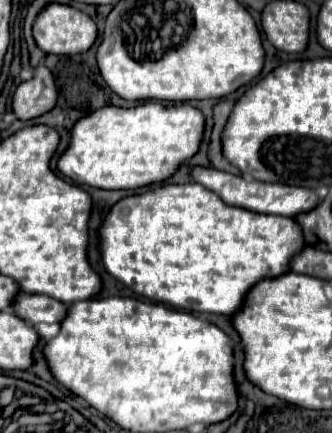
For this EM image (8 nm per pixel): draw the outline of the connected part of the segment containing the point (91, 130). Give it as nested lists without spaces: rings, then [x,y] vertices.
[[[142,102],[136,108],[116,108],[106,106],[104,110],[96,110],[76,122],[72,130],[72,142],[70,148],[62,154],[58,160],[58,170],[82,186],[102,188],[102,190],[138,190],[150,184],[162,184],[170,176],[176,174],[176,170],[190,160],[200,150],[200,142],[204,136],[206,118],[200,110],[184,104],[162,104],[162,102]]]

